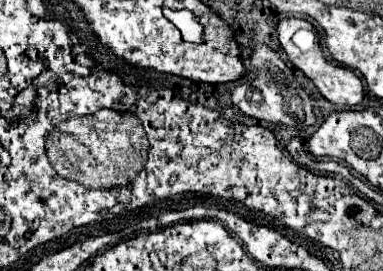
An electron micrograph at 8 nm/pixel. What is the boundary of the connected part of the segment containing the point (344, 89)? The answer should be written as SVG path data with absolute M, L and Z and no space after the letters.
M290 17L290 19L282 19L278 23L278 39L280 39L280 45L282 49L286 51L288 59L294 63L296 69L300 69L314 85L316 89L320 91L320 95L324 99L328 99L330 103L334 105L340 105L340 107L354 107L358 103L362 103L364 99L364 87L362 87L362 81L346 67L340 67L340 65L334 65L334 63L328 63L324 59L324 53L320 47L308 51L308 53L302 53L294 43L292 43L292 35L302 27L302 19L296 19L296 17Z

